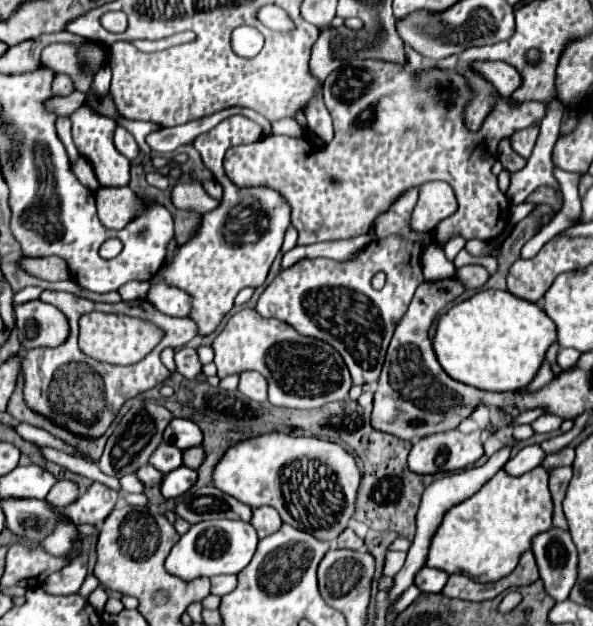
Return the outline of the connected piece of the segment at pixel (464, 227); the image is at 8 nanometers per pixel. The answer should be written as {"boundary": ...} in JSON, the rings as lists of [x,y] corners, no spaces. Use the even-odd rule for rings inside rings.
{"boundary":[[[353,60],[351,64],[333,70],[323,84],[325,106],[333,118],[335,138],[325,148],[309,144],[309,158],[305,158],[305,148],[299,148],[299,138],[289,136],[265,136],[253,144],[229,148],[225,154],[225,172],[229,180],[239,188],[271,188],[279,192],[291,206],[293,226],[303,230],[307,226],[307,198],[309,198],[309,240],[299,240],[299,244],[315,244],[337,238],[353,238],[367,234],[373,220],[387,212],[393,202],[407,190],[421,186],[429,180],[445,180],[451,184],[457,196],[457,212],[441,220],[433,232],[433,242],[445,246],[453,236],[463,236],[465,240],[493,240],[507,226],[509,200],[497,186],[497,176],[491,168],[497,162],[497,144],[501,138],[511,137],[515,130],[541,122],[545,118],[545,104],[527,102],[511,104],[507,98],[499,96],[493,110],[487,114],[479,130],[469,130],[465,124],[465,108],[473,102],[473,90],[465,76],[457,70],[425,68],[421,74],[413,74],[405,66],[387,60]]]}

